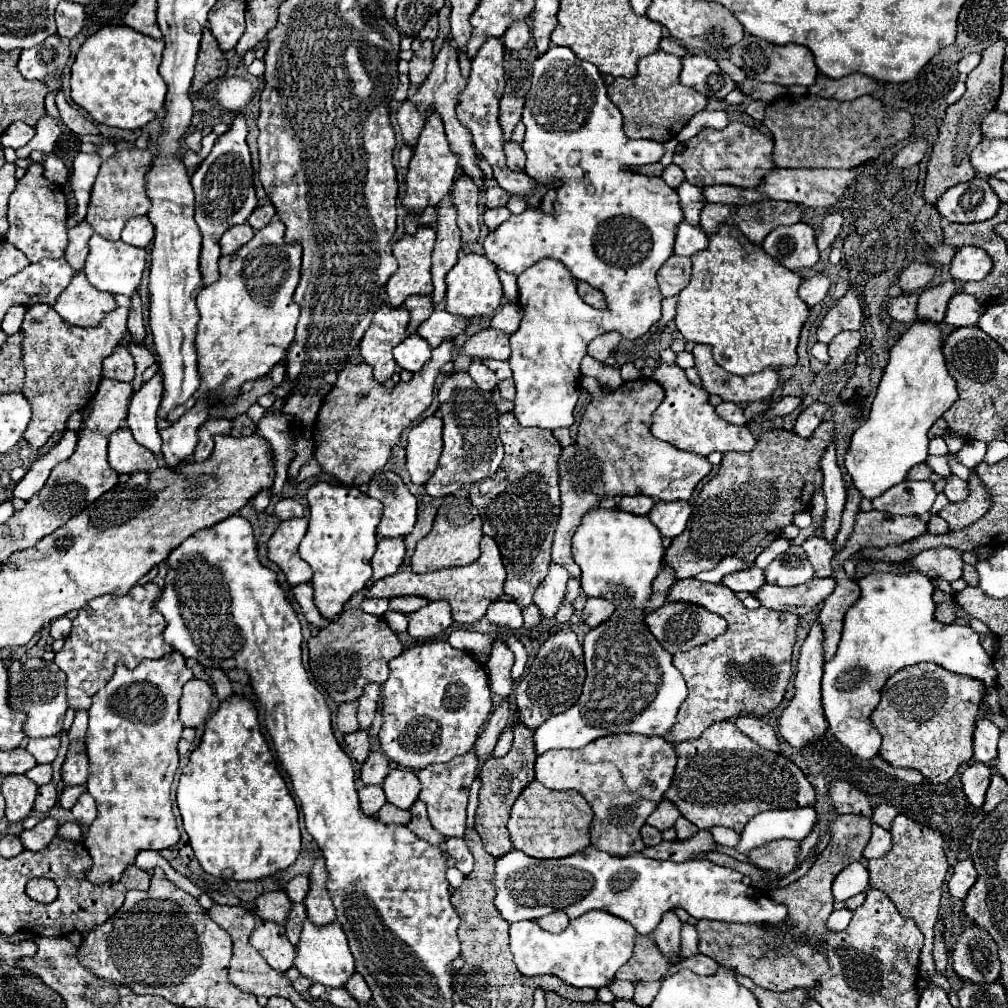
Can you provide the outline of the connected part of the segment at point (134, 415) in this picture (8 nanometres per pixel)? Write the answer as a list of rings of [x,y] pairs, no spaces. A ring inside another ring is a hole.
[[[154,374],[152,380],[148,380],[132,398],[128,406],[128,428],[132,430],[132,436],[138,444],[146,446],[154,452],[158,460],[162,460],[162,440],[156,426],[156,408],[162,400],[162,388],[160,388],[160,376]]]

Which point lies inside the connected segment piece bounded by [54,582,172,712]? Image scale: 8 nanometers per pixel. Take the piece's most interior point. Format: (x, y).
(100, 632)

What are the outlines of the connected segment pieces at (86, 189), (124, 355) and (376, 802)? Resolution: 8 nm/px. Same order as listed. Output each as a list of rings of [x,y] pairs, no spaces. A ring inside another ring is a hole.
[[[80,152],[74,158],[72,164],[72,176],[70,176],[70,186],[74,190],[74,198],[76,198],[76,216],[68,220],[68,226],[74,226],[80,218],[84,218],[86,214],[86,206],[90,200],[90,192],[96,180],[96,174],[100,170],[100,156],[99,154],[84,154]]]
[[[118,346],[108,358],[104,358],[104,368],[102,368],[104,378],[114,378],[122,382],[130,382],[134,378],[134,360],[128,350],[128,346]]]
[[[360,786],[358,798],[360,798],[360,808],[366,816],[376,816],[376,812],[386,804],[386,794],[382,786]]]

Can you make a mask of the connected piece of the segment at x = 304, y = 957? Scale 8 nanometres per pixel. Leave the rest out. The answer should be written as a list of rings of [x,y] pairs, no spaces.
[[[310,920],[304,922],[300,944],[296,948],[294,966],[300,970],[300,974],[304,974],[312,982],[322,984],[326,988],[344,988],[346,982],[350,980],[350,976],[356,972],[354,956],[348,948],[348,940],[346,940],[340,924],[336,924],[336,922],[328,924],[326,928],[318,928]]]

